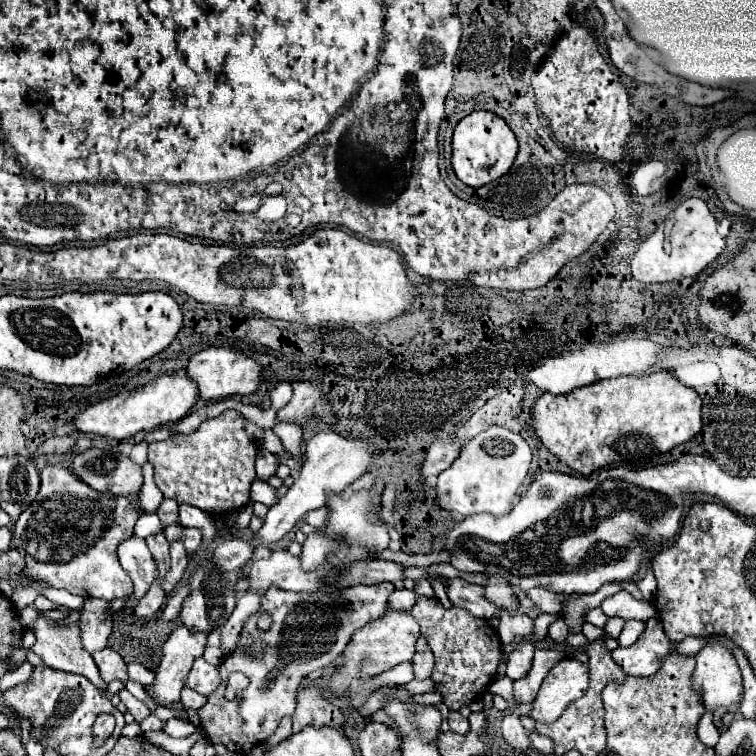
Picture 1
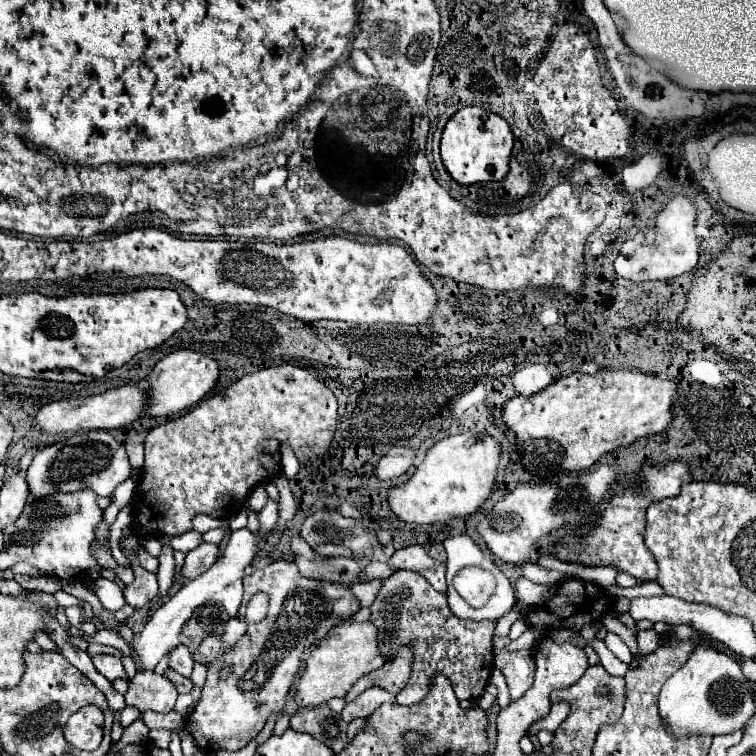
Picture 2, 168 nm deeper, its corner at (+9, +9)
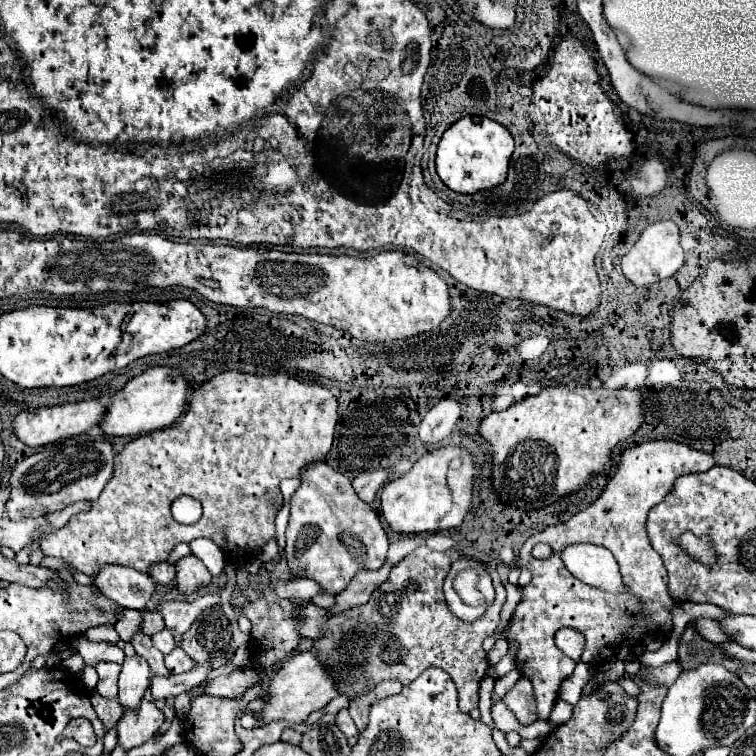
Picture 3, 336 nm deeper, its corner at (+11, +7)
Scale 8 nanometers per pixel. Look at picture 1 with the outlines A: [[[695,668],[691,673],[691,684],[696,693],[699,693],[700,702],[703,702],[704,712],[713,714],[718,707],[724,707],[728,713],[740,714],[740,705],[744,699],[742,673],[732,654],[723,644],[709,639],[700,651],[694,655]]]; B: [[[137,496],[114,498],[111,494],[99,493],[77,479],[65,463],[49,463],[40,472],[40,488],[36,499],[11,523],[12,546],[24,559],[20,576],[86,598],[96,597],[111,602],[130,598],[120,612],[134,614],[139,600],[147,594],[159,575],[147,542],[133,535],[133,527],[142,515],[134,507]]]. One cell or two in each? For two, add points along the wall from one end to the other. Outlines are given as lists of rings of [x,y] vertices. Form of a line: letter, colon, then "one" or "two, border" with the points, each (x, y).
A: one
B: two, border (133, 536), (126, 538), (116, 548), (117, 558), (132, 582), (130, 597)

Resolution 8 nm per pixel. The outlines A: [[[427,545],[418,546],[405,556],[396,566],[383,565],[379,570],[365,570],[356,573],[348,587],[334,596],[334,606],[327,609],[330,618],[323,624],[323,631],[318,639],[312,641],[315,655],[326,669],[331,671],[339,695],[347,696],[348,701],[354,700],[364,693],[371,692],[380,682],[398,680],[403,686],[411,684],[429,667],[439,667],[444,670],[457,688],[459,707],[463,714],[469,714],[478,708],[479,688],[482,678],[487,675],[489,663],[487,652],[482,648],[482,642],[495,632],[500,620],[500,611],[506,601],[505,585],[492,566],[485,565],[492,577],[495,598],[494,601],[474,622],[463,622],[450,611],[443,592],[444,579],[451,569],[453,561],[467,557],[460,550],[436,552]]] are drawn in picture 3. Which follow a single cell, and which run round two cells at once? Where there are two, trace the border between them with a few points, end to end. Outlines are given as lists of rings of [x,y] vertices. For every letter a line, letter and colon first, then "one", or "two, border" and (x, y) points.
A: two, border (391, 567), (385, 580), (369, 599), (360, 605), (331, 615)

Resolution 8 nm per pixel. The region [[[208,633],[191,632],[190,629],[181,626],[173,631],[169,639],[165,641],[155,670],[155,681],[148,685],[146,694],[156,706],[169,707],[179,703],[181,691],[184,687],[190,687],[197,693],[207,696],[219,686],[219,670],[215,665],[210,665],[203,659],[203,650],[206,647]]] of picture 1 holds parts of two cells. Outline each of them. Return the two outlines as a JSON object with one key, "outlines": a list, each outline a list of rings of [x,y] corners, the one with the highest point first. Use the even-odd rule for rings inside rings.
{"outlines":[[[[181,626],[173,631],[169,639],[165,641],[155,670],[155,681],[148,685],[146,694],[151,698],[156,706],[169,707],[179,703],[181,699],[181,691],[186,687],[187,678],[191,672],[192,665],[199,656],[203,656],[203,650],[206,647],[208,633],[191,632],[190,629]]],[[[202,656],[195,659],[191,672],[187,678],[186,687],[194,689],[197,693],[207,696],[219,686],[219,670],[215,665],[210,665]]]]}

